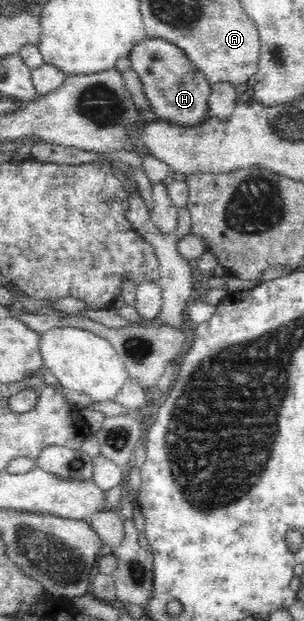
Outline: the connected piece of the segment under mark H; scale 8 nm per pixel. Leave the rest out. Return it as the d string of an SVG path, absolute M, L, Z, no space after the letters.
M147 38L131 50L132 69L139 74L147 97L159 118L169 119L181 125L194 125L205 122L208 116L208 98L211 85L205 75L197 70L187 55L168 40Z

